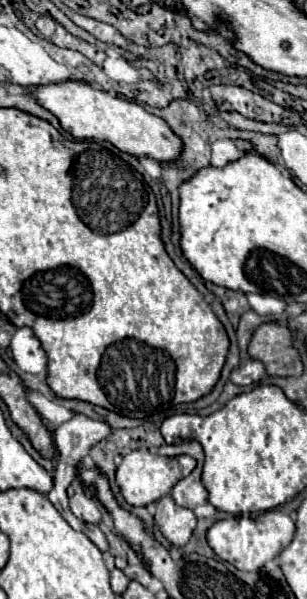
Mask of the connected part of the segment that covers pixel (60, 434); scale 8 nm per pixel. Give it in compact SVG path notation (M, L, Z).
M77 414L77 416L73 416L69 422L61 424L61 426L55 430L55 436L53 436L53 440L55 440L55 450L57 450L57 452L55 452L55 472L53 472L55 486L53 486L53 490L47 494L47 498L51 500L51 504L59 510L59 514L61 514L75 530L85 532L85 534L93 540L93 544L95 544L97 548L101 548L103 552L107 550L107 540L105 540L103 532L99 530L99 526L89 524L89 522L83 522L83 520L79 520L79 518L73 516L73 512L69 510L69 504L67 504L67 494L65 494L65 490L67 490L67 486L73 482L73 478L75 478L75 474L77 474L77 466L83 464L83 460L85 460L85 456L89 454L89 450L91 450L97 442L105 440L105 438L111 434L111 430L113 430L113 428L111 428L107 422L103 422L103 420L93 420L93 418L83 416L83 414Z

